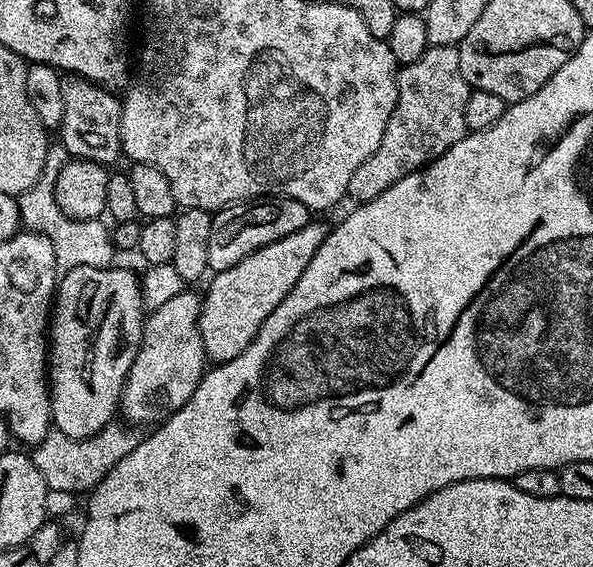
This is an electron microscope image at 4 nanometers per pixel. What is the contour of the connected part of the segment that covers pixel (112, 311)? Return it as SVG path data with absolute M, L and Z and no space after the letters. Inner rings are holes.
M81 266L65 271L56 286L52 303L52 317L48 322L48 385L50 388L50 417L53 429L64 432L64 436L73 438L90 438L93 434L103 433L106 426L119 413L122 401L122 386L126 383L128 372L136 360L136 352L142 343L142 327L144 325L144 307L142 305L142 287L139 275L130 270L118 270L109 266Z

